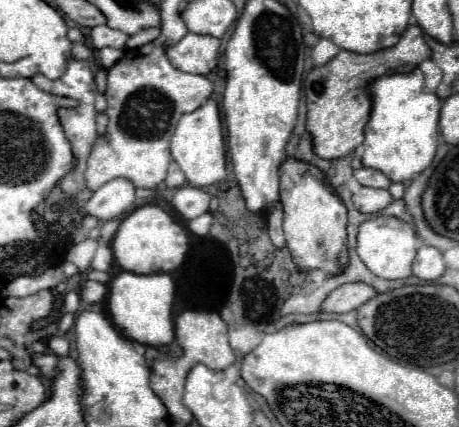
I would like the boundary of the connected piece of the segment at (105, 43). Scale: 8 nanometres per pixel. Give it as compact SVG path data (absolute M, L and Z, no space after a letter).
M99 25L91 29L91 43L95 49L103 49L103 47L115 47L115 49L125 49L125 41L127 35L123 31L111 29L107 25Z

